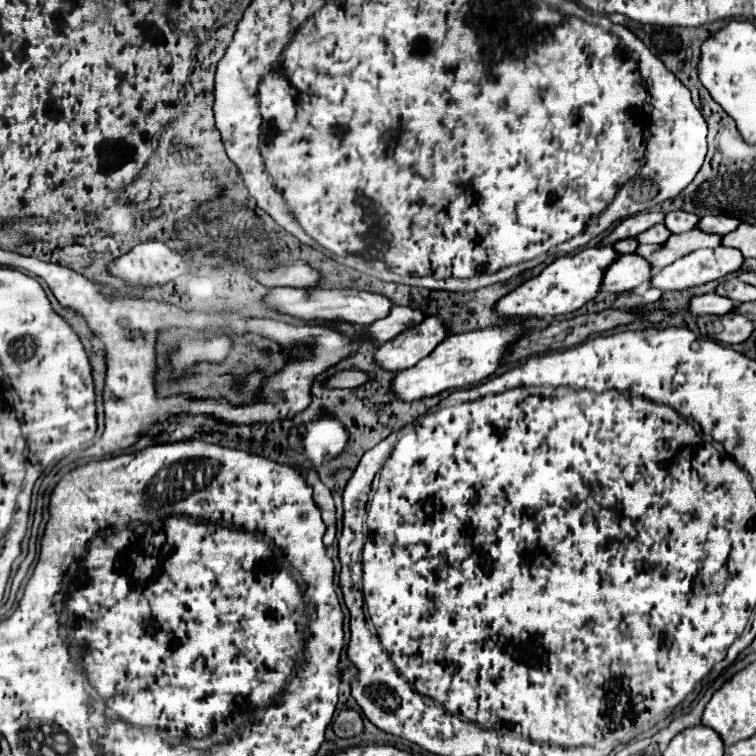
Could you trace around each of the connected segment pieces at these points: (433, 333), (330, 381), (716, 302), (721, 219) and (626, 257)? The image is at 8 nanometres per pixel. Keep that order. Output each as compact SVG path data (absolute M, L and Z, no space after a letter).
M427 316L427 320L403 330L393 340L381 344L373 360L387 372L399 372L413 368L423 356L431 354L435 346L447 336L447 328L435 316Z
M345 370L345 372L337 372L333 376L329 376L325 380L327 388L355 388L361 386L369 376L365 372L359 370Z
M701 294L701 296L693 296L689 300L689 314L693 314L693 316L701 316L701 314L723 316L731 310L733 310L733 302L723 296L717 296L717 294Z
M703 216L695 228L711 234L725 236L727 232L733 232L739 226L739 220L733 216Z
M623 254L603 274L601 292L621 294L643 282L649 282L649 278L651 278L651 266L647 264L647 260L643 260L637 254Z

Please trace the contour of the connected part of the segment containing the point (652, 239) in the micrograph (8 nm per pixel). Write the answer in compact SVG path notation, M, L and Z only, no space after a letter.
M655 224L647 232L641 232L637 236L637 242L639 244L663 244L669 236L671 236L671 232L665 228L665 224Z

